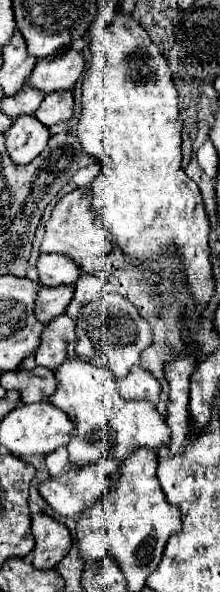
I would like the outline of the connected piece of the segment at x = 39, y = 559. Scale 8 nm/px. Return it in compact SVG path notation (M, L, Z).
M37 513L31 521L31 531L35 537L33 565L37 569L55 569L57 563L71 549L71 533L57 519Z

